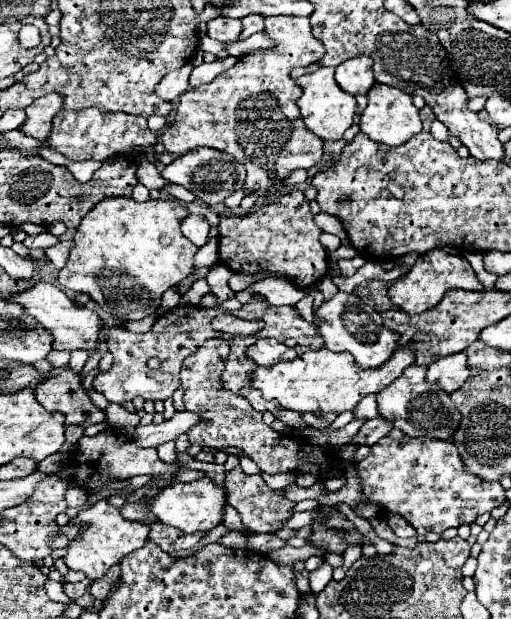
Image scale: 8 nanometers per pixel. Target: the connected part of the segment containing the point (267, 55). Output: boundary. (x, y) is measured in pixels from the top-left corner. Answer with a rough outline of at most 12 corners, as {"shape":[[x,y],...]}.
{"shape":[[265,17],[275,47],[187,91],[159,141],[247,169],[269,199],[323,141],[291,71],[325,47],[309,17]]}

